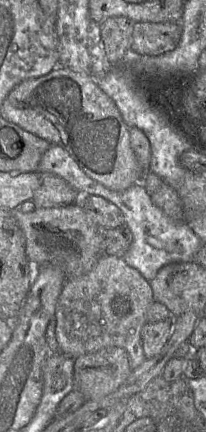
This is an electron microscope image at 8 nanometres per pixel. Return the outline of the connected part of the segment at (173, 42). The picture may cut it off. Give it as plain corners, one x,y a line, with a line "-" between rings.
134,22
131,50
138,55
158,56
173,51
180,39
180,22

